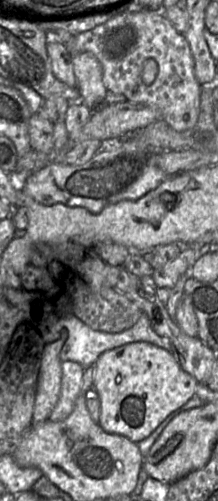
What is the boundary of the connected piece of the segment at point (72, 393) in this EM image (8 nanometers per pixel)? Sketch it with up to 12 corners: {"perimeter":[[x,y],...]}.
{"perimeter":[[61,363],[59,399],[49,421],[61,421],[74,409],[84,368]]}

